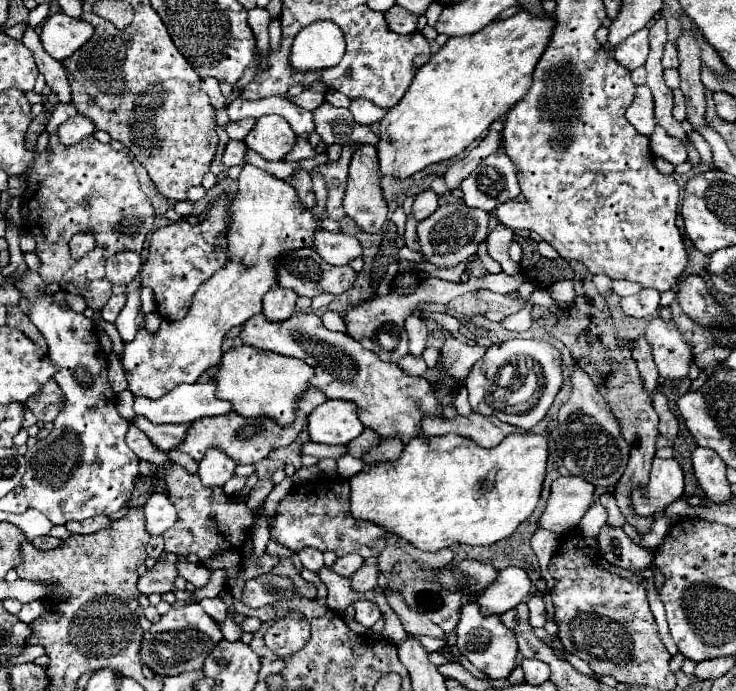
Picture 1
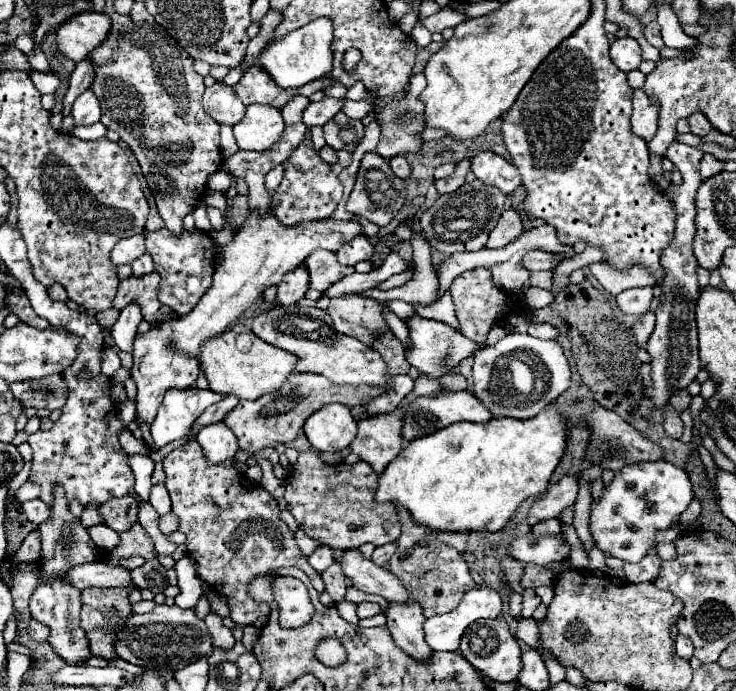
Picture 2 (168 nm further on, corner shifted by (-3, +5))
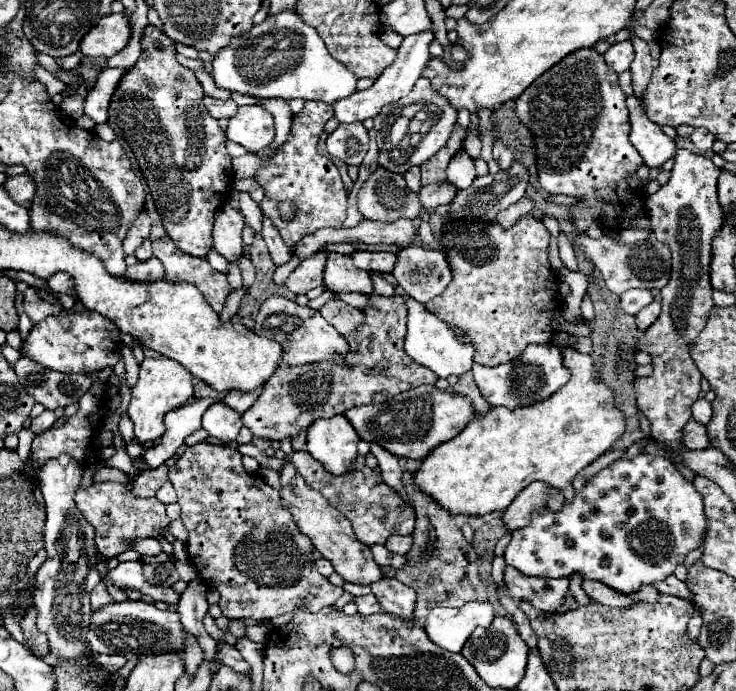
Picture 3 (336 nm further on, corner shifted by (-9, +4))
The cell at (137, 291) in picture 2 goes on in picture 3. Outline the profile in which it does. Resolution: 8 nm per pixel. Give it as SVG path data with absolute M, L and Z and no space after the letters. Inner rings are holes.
M156 258L148 262L136 262L134 266L128 268L126 278L134 282L158 282L164 278L164 266Z

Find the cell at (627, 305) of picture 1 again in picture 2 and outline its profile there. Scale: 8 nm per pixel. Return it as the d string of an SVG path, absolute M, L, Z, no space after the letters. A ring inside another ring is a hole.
M640 287L640 289L626 289L620 295L616 295L618 307L628 315L642 315L650 309L652 303L652 287Z

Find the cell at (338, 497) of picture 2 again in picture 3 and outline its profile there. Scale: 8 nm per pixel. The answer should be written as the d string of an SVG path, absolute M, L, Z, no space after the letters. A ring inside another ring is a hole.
M306 450L294 452L290 456L290 462L296 466L300 476L308 482L308 486L312 486L312 490L318 490L324 498L328 498L332 506L336 506L336 510L346 512L348 520L352 522L356 538L366 546L384 544L392 534L412 534L414 520L416 520L414 508L408 502L404 502L400 494L396 494L396 490L392 490L380 478L378 468L364 466L362 470L352 470L336 476L324 470L324 466L320 466L320 462L316 462Z

